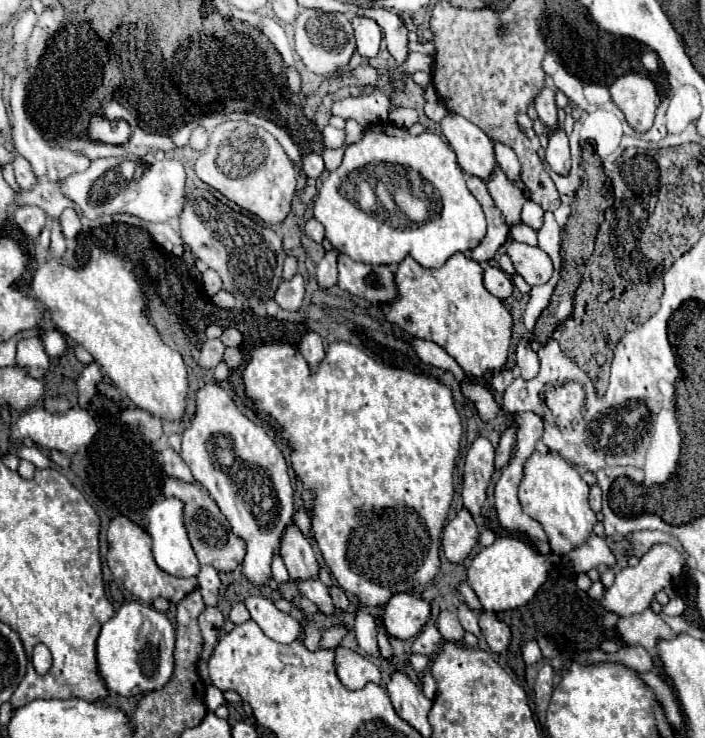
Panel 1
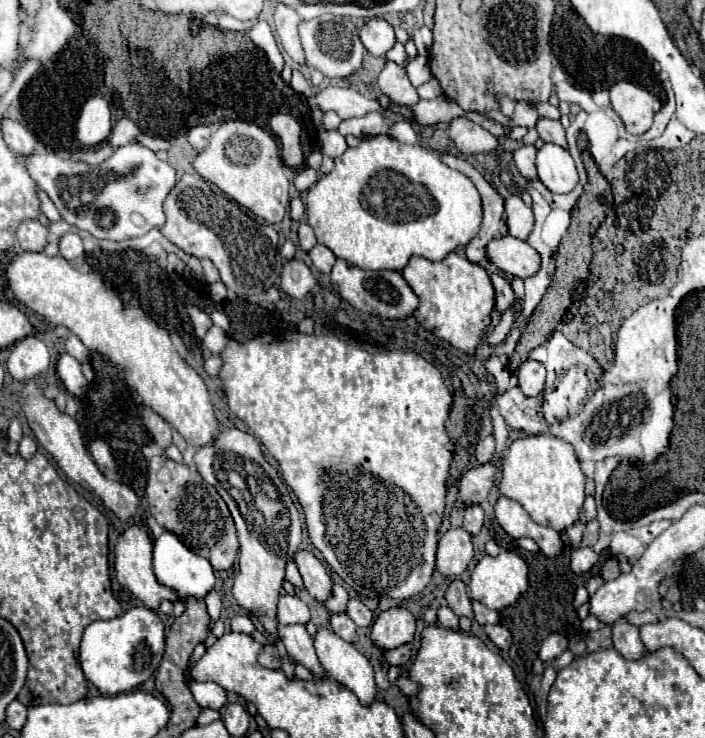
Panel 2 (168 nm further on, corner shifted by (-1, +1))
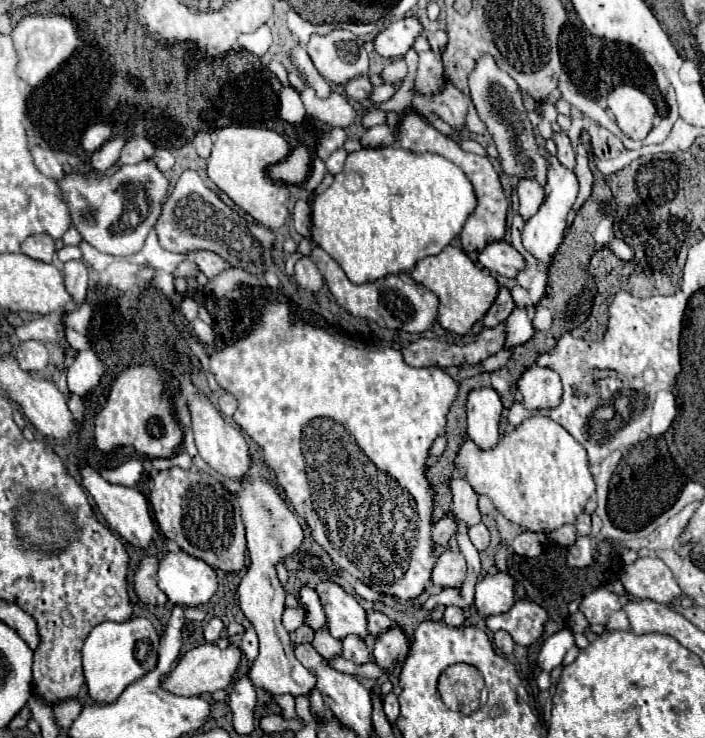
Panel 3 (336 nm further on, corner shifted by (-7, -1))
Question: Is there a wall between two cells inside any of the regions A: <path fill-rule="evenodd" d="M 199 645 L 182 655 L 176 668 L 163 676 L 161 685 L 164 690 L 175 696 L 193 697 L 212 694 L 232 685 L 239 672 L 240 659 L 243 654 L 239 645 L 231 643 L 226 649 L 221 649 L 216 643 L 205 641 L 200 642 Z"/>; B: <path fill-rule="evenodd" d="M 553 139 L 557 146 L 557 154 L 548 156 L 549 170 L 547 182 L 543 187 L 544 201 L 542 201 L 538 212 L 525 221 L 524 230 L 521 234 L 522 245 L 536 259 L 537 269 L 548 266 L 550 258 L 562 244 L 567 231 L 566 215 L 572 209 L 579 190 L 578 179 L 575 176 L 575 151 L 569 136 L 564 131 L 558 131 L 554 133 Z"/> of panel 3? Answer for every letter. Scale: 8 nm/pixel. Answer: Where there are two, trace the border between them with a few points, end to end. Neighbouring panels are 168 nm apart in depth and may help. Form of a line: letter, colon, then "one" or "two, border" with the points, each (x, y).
A: one
B: two, border (556, 155), (555, 157), (564, 166), (574, 171)

